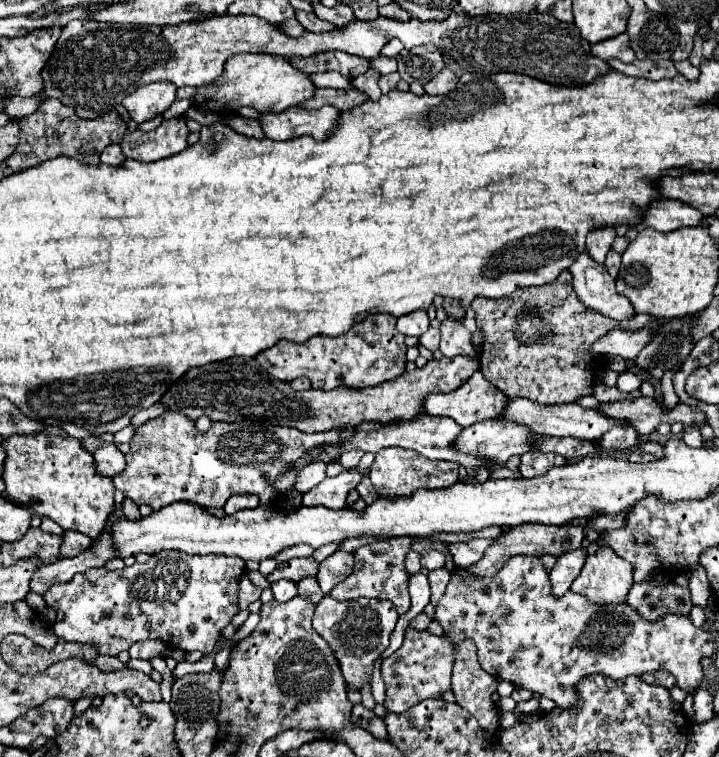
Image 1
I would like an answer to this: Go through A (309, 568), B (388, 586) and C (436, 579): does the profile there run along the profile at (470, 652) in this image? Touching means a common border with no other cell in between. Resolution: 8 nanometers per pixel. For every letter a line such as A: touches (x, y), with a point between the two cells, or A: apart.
A: apart
B: apart
C: apart

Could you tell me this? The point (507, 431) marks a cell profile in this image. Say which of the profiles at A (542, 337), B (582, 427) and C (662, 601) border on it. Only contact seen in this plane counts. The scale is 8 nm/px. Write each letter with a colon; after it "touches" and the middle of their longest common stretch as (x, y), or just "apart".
A: apart
B: touches (521, 424)
C: apart

